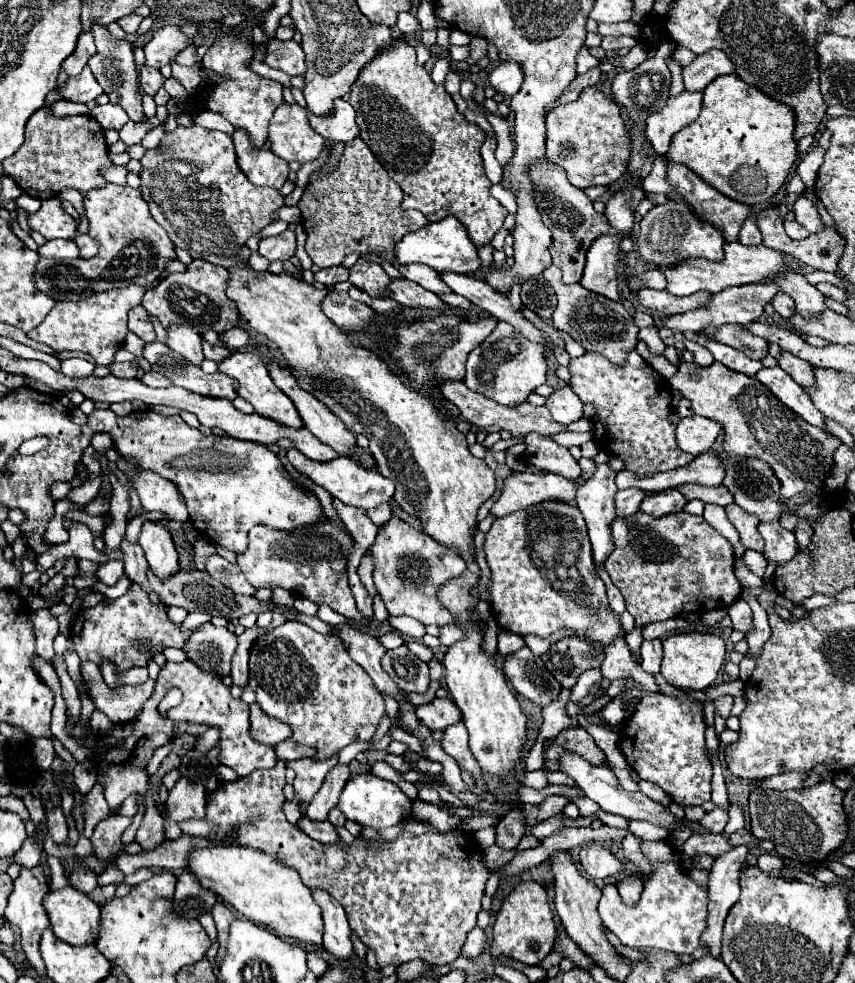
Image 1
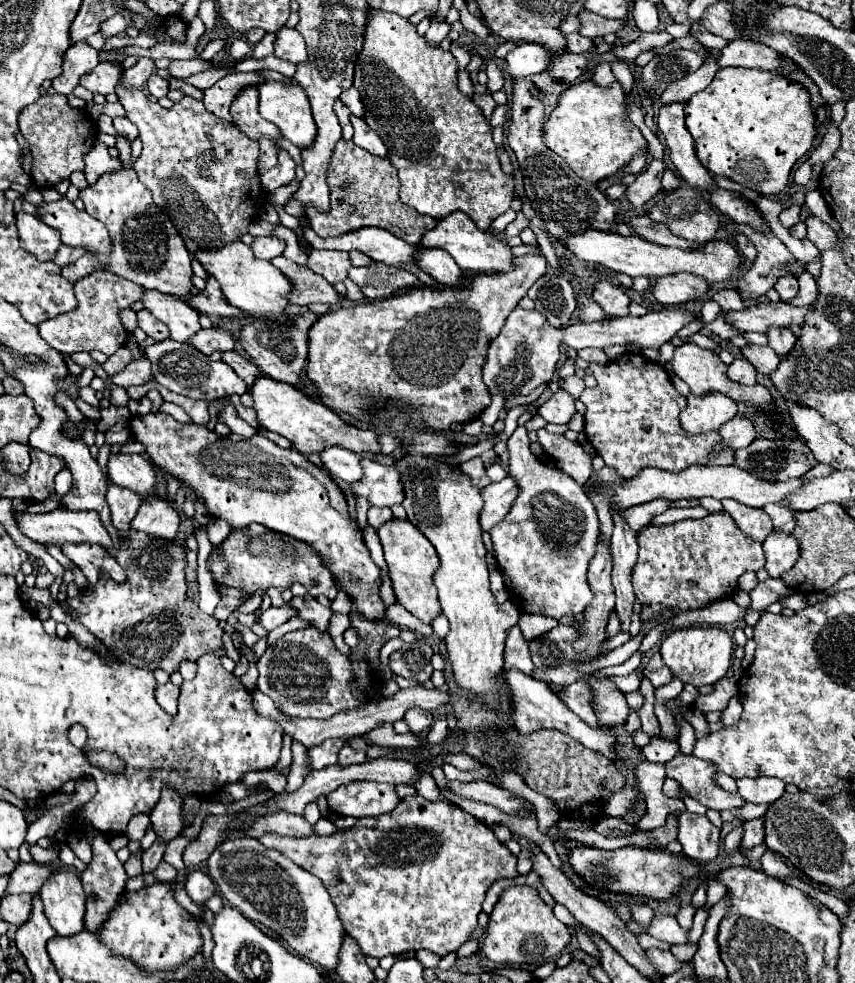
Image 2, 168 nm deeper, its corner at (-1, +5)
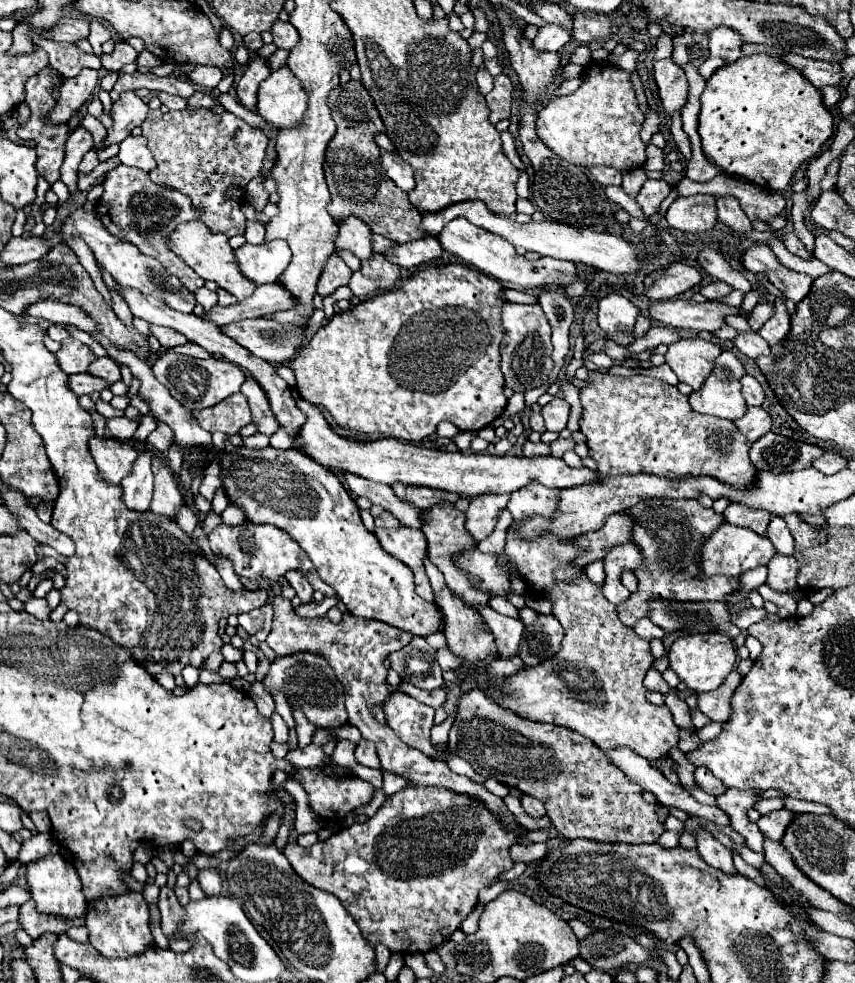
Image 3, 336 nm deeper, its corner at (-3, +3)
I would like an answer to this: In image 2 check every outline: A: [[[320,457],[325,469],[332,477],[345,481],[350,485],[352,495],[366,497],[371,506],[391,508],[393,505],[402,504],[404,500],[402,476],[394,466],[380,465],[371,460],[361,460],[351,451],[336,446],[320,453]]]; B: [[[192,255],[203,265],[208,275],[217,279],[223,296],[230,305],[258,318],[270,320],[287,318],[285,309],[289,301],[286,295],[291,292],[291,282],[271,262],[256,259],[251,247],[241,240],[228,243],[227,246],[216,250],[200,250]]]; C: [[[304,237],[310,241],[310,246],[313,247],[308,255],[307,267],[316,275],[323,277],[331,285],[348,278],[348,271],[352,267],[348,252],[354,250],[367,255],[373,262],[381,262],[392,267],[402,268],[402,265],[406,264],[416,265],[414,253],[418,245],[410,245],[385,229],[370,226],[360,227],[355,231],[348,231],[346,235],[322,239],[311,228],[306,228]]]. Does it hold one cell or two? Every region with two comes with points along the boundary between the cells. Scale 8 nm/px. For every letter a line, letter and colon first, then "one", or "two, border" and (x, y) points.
A: two, border (361, 460), (363, 476), (349, 484)
B: one
C: two, border (313, 248), (336, 249), (347, 252)

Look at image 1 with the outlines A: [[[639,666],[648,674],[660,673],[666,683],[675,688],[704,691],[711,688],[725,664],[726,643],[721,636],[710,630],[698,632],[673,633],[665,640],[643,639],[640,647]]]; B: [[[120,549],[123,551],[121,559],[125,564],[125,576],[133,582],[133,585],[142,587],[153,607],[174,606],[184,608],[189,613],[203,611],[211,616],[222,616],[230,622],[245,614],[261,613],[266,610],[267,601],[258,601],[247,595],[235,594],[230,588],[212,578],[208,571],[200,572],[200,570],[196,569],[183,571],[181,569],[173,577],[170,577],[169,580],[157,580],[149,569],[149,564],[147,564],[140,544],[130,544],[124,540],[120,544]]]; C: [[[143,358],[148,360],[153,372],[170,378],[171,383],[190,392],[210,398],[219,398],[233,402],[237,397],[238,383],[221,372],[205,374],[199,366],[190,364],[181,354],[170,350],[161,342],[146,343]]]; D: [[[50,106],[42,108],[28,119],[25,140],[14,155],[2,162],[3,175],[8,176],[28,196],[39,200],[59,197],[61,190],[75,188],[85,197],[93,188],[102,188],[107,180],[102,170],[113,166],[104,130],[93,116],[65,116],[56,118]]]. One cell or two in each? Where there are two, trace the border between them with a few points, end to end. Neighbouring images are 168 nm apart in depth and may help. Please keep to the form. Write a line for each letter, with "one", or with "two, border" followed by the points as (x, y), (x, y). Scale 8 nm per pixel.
A: two, border (663, 640), (661, 642), (662, 655), (659, 672)
B: two, border (149, 569), (147, 571), (148, 583), (167, 606)
C: one
D: one

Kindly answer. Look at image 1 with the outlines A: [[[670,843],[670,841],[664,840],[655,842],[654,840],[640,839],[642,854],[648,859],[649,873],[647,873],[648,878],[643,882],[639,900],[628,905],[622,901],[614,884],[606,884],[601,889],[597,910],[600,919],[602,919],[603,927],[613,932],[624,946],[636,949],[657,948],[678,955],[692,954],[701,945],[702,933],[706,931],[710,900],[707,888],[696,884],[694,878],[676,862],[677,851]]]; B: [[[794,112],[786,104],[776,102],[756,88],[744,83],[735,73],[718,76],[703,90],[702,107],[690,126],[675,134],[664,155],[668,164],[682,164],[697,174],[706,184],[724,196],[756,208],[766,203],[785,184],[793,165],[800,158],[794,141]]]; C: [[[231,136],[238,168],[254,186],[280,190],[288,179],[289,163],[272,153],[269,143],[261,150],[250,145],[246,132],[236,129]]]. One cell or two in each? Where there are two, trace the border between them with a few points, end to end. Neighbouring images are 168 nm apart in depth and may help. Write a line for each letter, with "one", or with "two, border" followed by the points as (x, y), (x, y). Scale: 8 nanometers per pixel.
A: one
B: one
C: one

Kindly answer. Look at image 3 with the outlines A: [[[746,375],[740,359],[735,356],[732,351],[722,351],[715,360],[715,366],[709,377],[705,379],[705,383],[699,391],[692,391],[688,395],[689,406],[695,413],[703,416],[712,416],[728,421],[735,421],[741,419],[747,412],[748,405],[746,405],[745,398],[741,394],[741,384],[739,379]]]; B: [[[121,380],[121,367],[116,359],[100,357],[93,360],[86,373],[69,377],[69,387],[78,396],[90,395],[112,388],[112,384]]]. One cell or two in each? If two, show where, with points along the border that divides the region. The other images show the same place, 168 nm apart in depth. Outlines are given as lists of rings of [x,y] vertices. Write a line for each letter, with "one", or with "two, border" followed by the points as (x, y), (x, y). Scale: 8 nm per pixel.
A: one
B: two, border (87, 372), (91, 372), (112, 383)

